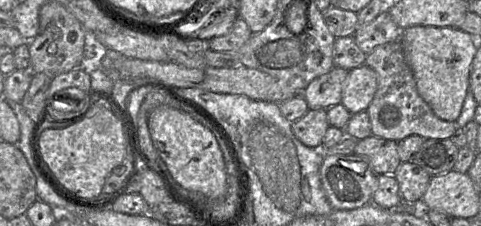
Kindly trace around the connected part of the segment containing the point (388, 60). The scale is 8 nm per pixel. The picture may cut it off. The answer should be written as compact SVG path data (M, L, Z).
M399 40L375 47L366 55L365 65L377 75L377 90L366 110L373 136L398 142L411 135L424 139L448 139L454 134L456 123L438 118L418 94L414 76L405 61Z

